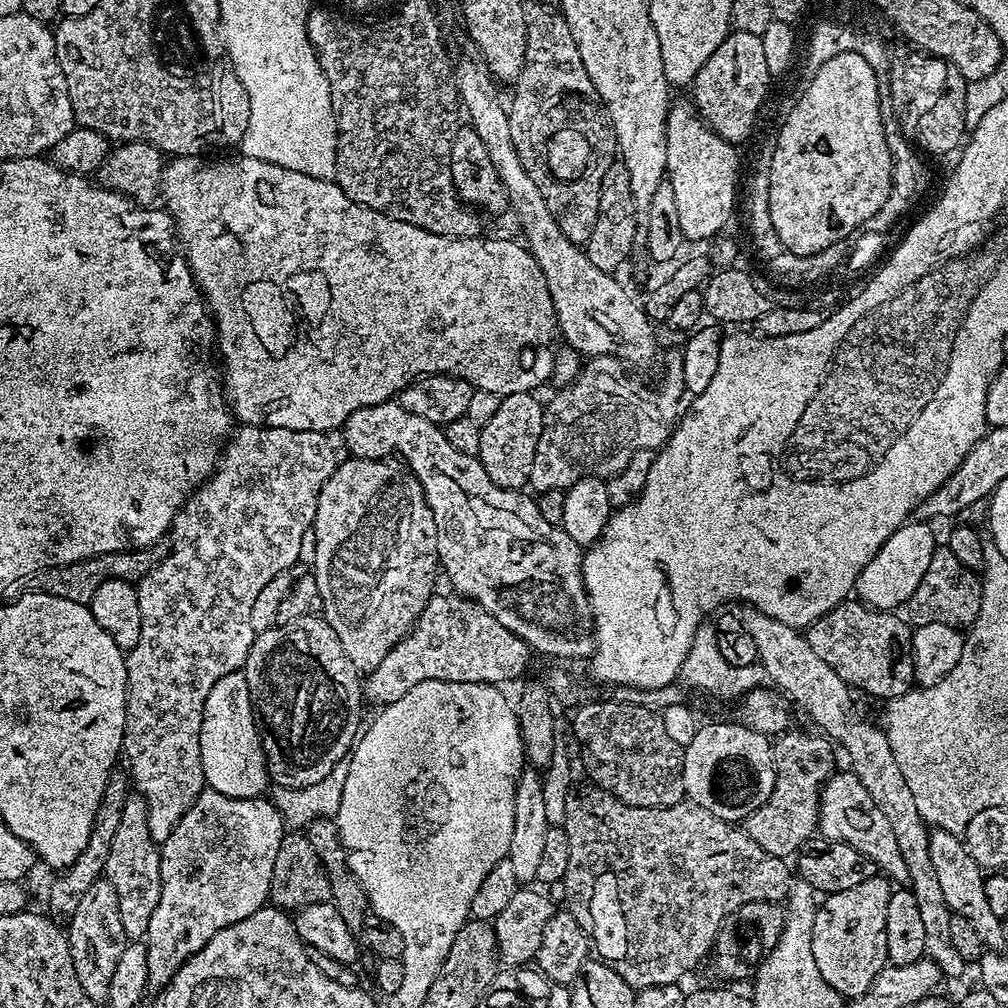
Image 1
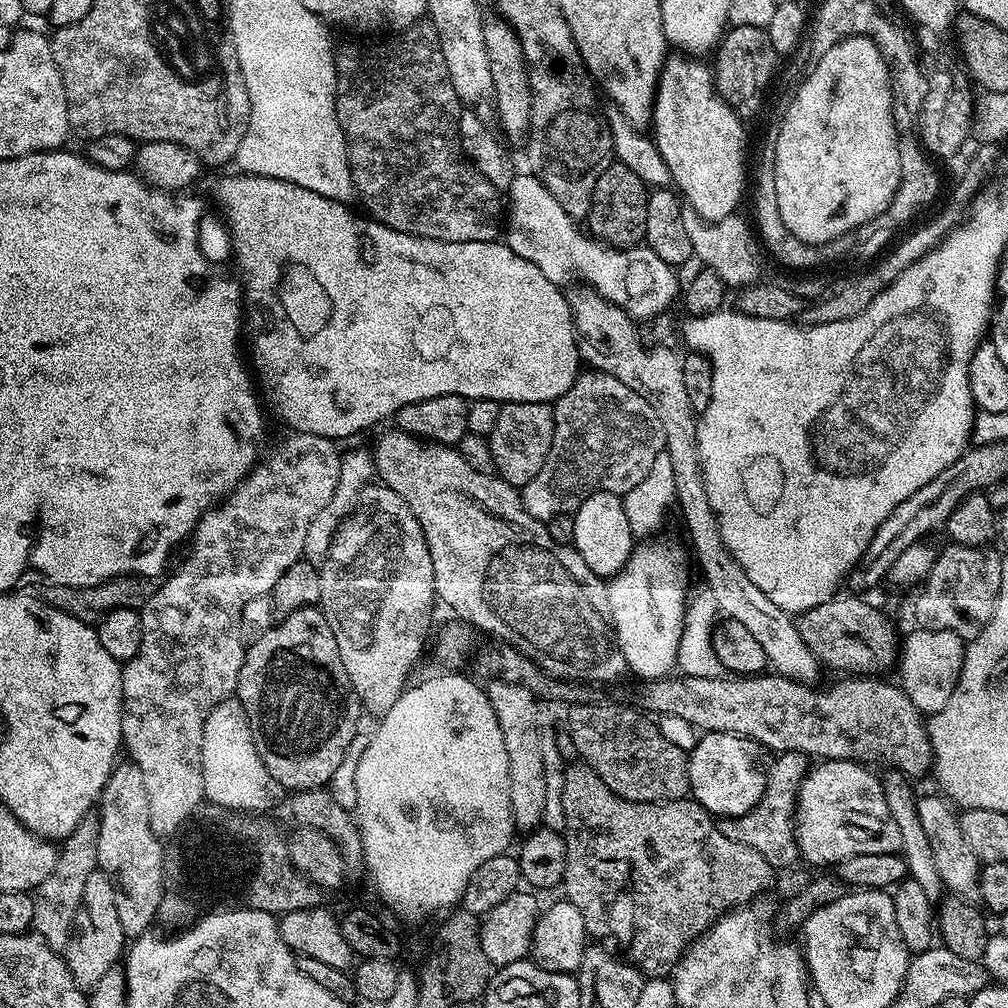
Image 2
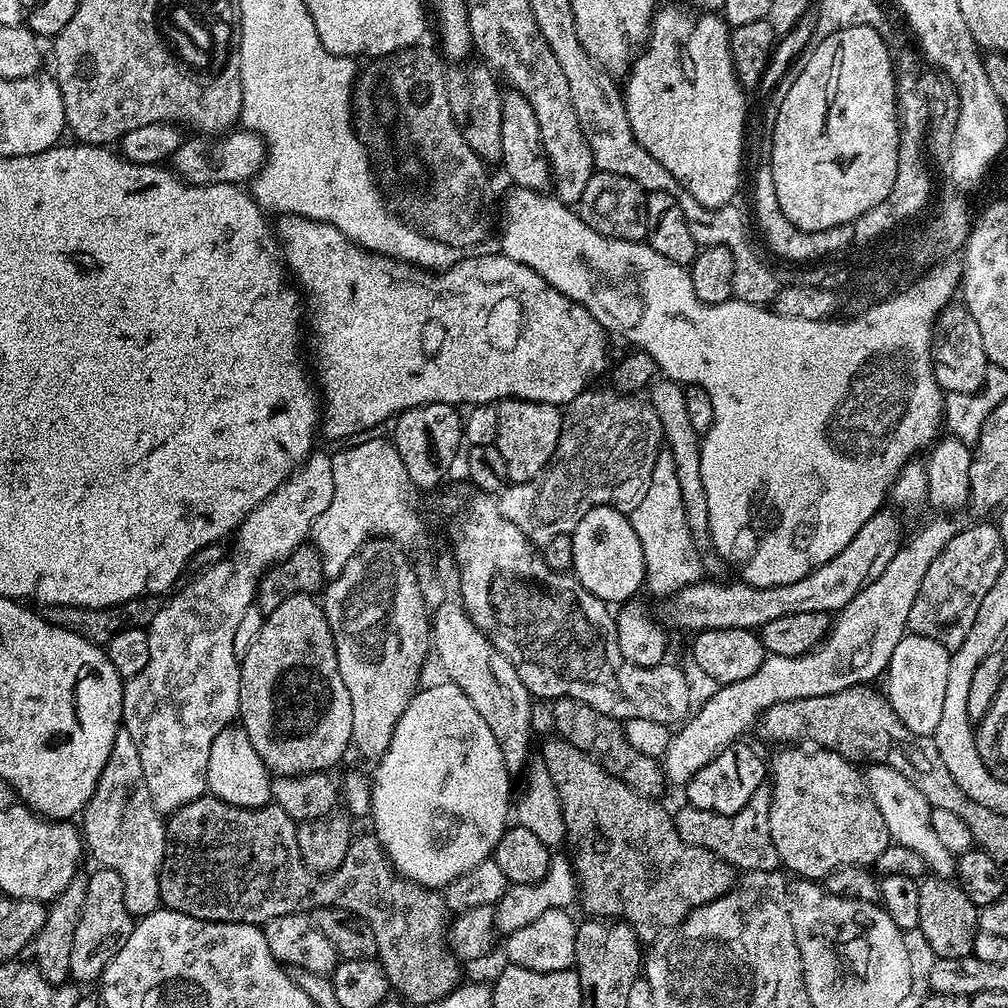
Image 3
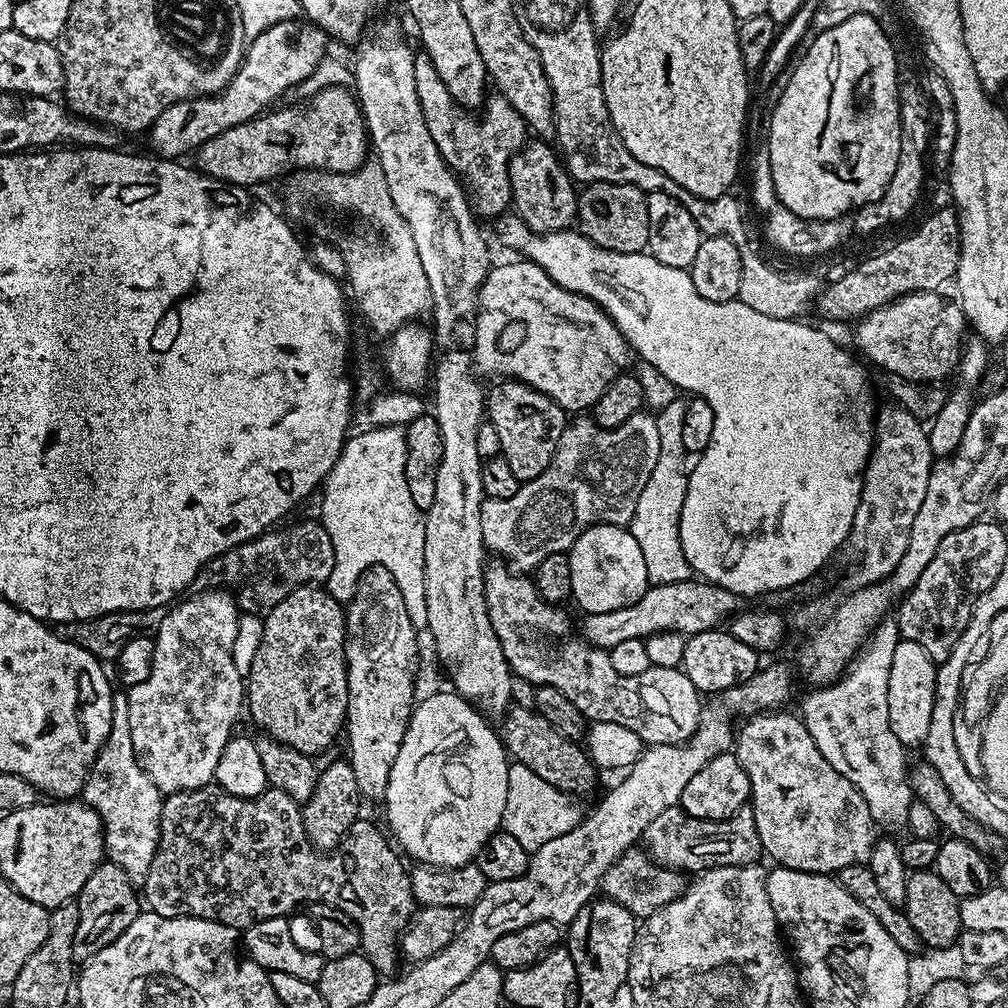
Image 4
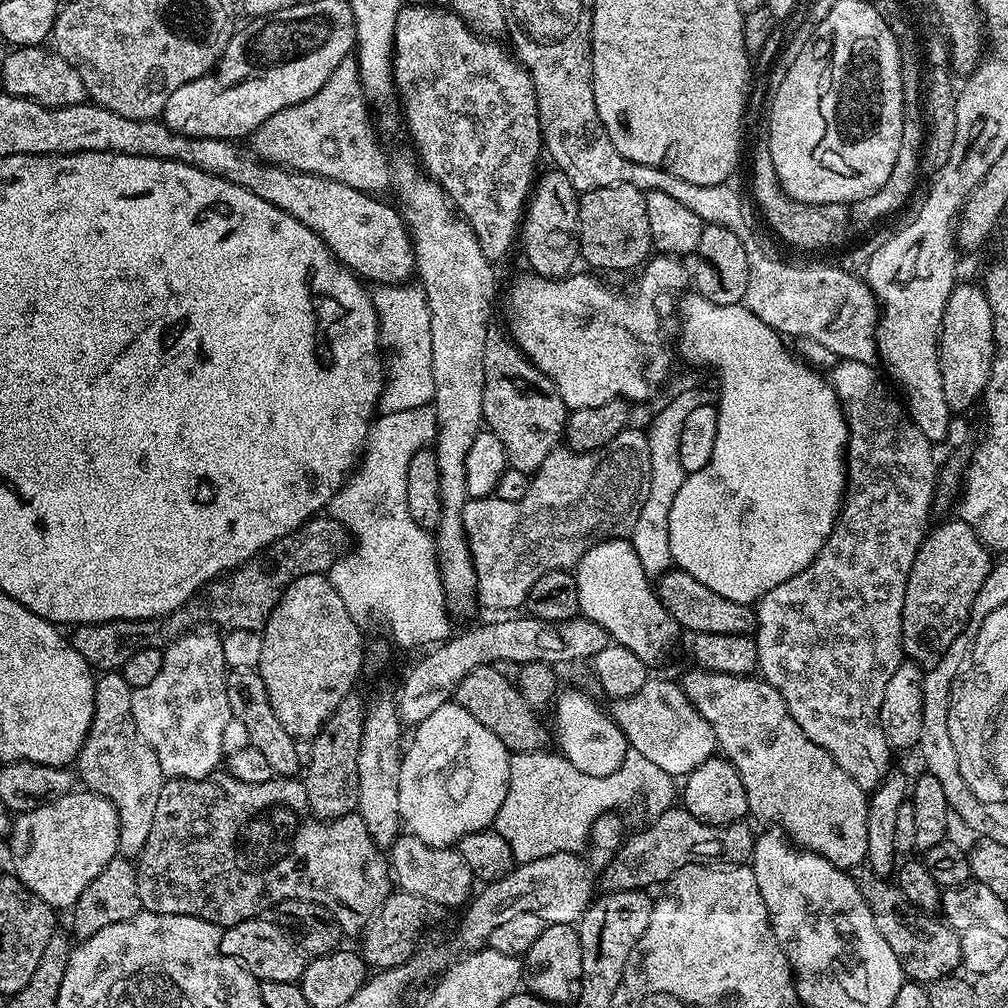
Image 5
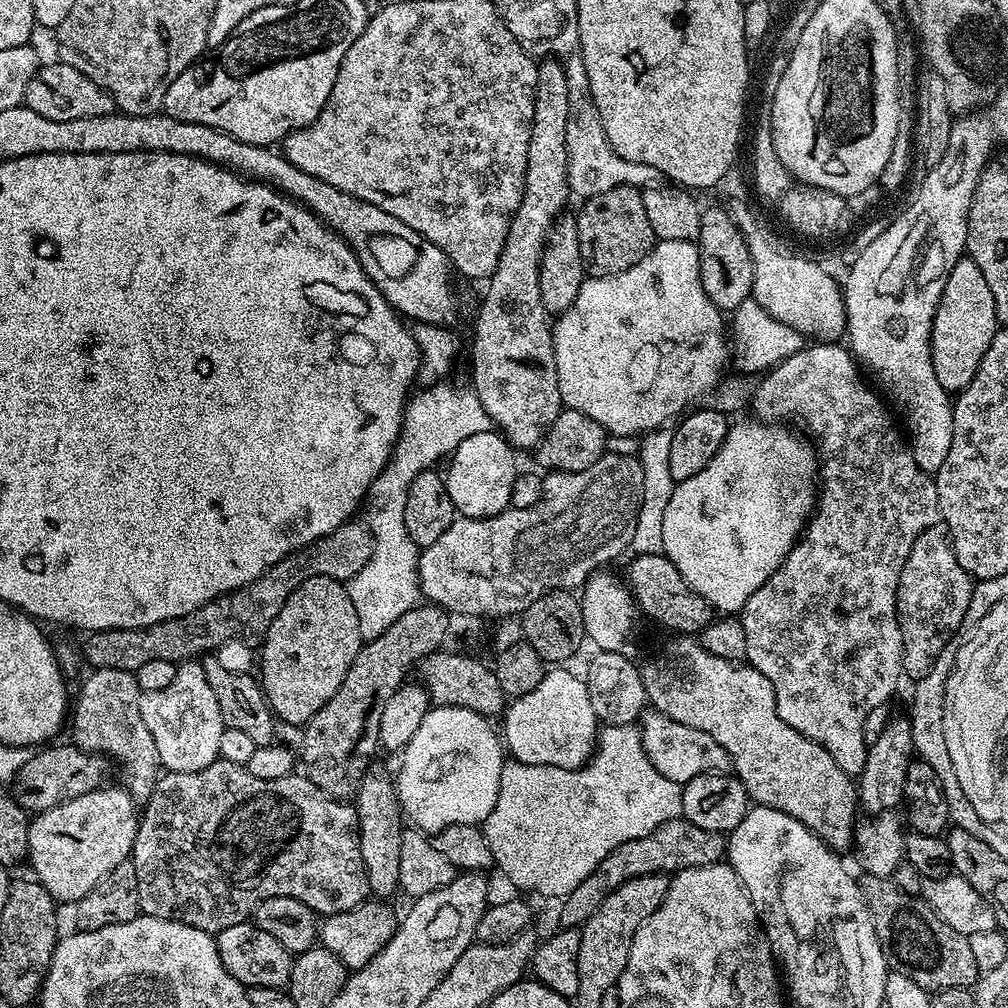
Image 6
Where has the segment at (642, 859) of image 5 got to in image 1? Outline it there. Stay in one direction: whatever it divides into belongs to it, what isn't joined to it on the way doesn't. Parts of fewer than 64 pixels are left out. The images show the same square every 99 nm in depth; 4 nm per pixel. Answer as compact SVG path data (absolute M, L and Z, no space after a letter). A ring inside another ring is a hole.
M789 730L775 737L772 745L776 767L774 790L764 805L742 822L744 831L754 838L754 842L758 842L758 846L762 846L762 850L781 858L795 857L817 835L820 794L838 768L836 756L832 753L833 741L823 734L812 732Z

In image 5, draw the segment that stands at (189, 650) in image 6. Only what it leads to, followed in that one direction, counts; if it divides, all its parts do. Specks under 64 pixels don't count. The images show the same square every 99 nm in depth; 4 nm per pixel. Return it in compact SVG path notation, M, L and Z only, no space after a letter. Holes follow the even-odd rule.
M317 514L290 534L278 538L254 554L245 564L217 576L207 585L208 596L197 594L170 615L155 620L111 620L97 624L77 624L70 632L72 645L78 654L82 654L82 658L86 658L89 669L103 674L123 669L130 654L156 645L167 646L176 637L183 636L186 630L203 625L208 619L212 619L211 623L220 630L260 632L290 582L306 574L327 573L338 559L338 553L347 553L349 548L348 530L340 527L340 523L333 520L331 515Z

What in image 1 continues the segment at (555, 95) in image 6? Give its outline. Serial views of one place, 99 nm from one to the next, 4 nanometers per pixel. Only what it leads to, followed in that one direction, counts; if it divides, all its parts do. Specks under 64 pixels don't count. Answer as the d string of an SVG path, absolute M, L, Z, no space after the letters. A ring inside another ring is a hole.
M519 392L500 397L498 410L480 429L478 458L490 474L490 482L503 488L523 489L528 484L530 470L534 466L538 438L542 434L546 417L544 408L535 400L532 392Z

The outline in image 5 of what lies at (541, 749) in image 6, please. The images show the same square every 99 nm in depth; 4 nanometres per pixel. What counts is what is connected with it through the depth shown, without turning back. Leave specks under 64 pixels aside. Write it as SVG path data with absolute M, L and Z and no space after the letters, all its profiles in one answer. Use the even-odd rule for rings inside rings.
M572 688L569 692L561 691L554 701L556 717L551 727L554 729L554 744L559 755L574 766L574 770L582 770L582 774L605 776L614 774L622 764L628 751L628 739L607 711L604 712L584 692ZM556 727L556 732L555 728ZM560 747L560 748L559 748Z

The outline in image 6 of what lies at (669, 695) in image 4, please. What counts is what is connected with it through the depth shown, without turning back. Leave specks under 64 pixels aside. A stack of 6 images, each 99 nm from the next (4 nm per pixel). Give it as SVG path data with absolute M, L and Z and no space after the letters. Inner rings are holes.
M648 710L638 721L642 746L662 777L668 778L681 786L689 784L694 778L711 772L727 773L732 767L732 759L706 734L706 730L694 730L694 726L682 726L682 722L674 722L665 712Z

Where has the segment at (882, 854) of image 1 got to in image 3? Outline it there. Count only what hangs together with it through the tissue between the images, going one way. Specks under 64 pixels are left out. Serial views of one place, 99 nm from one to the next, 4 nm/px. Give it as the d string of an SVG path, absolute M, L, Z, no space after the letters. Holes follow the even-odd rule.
M784 746L773 760L770 760L770 787L772 789L772 801L770 802L770 838L774 838L774 850L778 850L780 863L796 878L805 880L823 881L830 870L838 870L838 866L850 866L851 864L875 865L877 858L890 846L890 837L886 830L886 822L882 822L882 814L878 814L878 806L866 786L861 769L847 756L839 756L829 748L817 748L815 746Z

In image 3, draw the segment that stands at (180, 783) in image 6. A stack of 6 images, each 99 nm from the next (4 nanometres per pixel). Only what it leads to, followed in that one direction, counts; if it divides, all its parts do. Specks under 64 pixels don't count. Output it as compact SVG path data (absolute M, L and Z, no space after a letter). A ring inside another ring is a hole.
M211 794L203 795L198 797L197 800L190 801L189 804L182 805L172 817L170 815L167 817L166 850L164 851L164 861L160 871L160 903L163 907L169 908L171 912L184 912L187 916L192 916L196 920L209 920L215 924L254 924L257 926L269 924L274 918L285 916L286 914L294 914L295 912L308 914L317 908L341 908L347 912L354 912L358 918L362 918L367 922L370 930L374 930L374 942L378 944L375 959L379 960L382 970L388 979L389 989L393 993L401 992L412 1004L434 1006L439 1000L446 998L452 993L461 983L461 961L457 960L446 947L446 937L450 927L448 903L446 903L439 891L424 888L420 884L415 884L412 880L401 876L396 871L395 866L389 862L388 855L384 853L384 848L375 835L357 835L346 850L346 858L342 862L342 866L338 866L338 870L327 874L311 872L305 866L302 854L298 850L297 821L292 820L290 814L286 814L286 810L282 810L274 802L266 803L261 808L243 808L242 806L228 804L225 800L219 800L217 796Z

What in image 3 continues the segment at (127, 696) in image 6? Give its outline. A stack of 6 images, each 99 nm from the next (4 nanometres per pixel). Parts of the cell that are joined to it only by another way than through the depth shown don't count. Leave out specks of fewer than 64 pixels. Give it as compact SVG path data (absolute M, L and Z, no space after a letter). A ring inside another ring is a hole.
M119 731L114 738L114 746L110 750L110 758L106 758L106 766L102 766L102 774L98 778L98 786L90 798L90 802L82 813L82 839L85 849L97 861L101 868L114 870L118 878L122 878L122 898L126 910L133 918L149 916L161 907L160 903L160 871L166 850L166 820L158 809L154 793L148 788L148 778L142 770L142 758L138 754L138 746L134 738L126 731Z

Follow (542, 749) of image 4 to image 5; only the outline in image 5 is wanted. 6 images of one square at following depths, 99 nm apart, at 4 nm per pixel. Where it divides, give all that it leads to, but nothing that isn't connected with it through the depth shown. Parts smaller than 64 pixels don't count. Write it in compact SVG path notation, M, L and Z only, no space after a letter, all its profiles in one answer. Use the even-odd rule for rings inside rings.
M490 664L470 670L459 680L454 686L454 700L462 706L462 710L474 714L474 718L478 718L478 722L482 722L482 726L486 726L490 734L498 734L509 753L539 752L547 745L544 744L547 740L549 743L549 729L540 728L540 720L536 717L539 715L526 702L526 698L522 698L515 683L502 678Z

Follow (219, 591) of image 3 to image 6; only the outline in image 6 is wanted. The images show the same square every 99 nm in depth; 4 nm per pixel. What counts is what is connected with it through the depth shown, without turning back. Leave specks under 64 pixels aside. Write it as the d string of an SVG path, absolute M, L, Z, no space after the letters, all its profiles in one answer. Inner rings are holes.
M188 658L177 667L174 680L162 690L150 690L140 697L142 722L158 746L161 765L170 772L197 772L221 755L220 743L224 740L226 725L218 698L206 682L206 670L196 658Z

